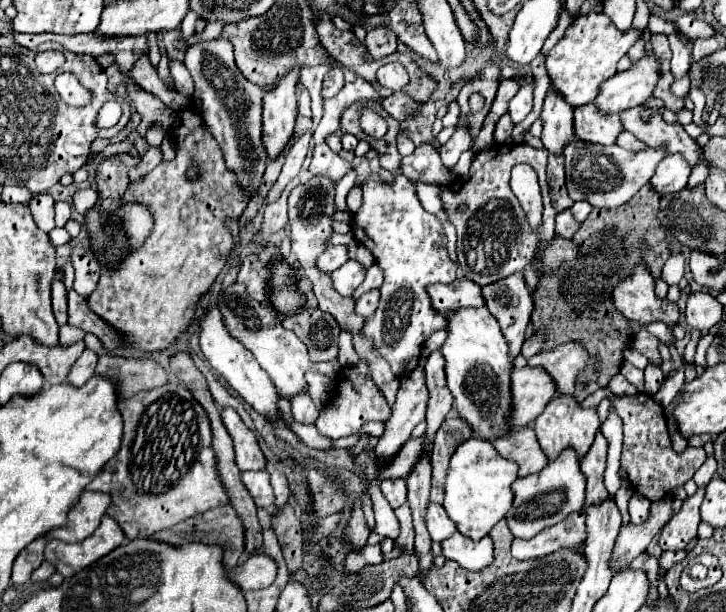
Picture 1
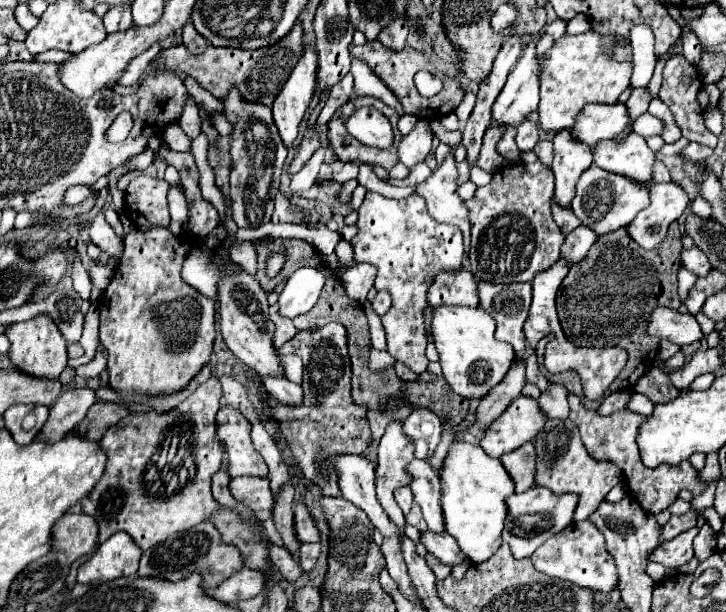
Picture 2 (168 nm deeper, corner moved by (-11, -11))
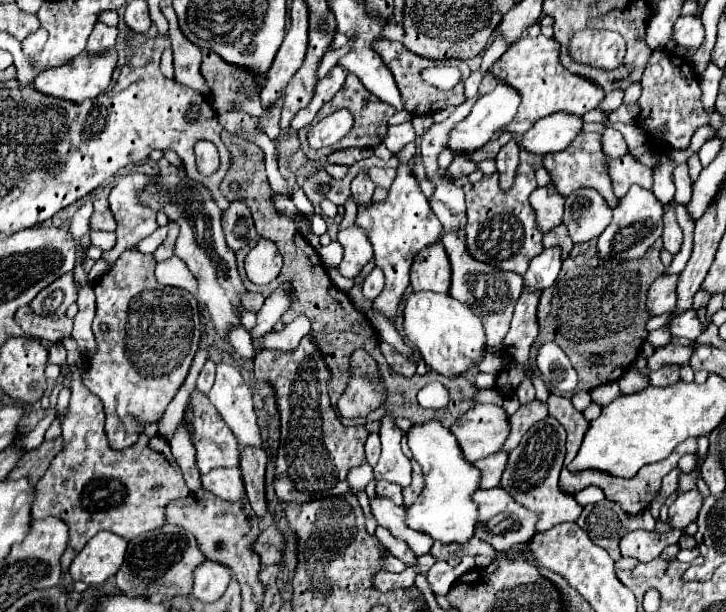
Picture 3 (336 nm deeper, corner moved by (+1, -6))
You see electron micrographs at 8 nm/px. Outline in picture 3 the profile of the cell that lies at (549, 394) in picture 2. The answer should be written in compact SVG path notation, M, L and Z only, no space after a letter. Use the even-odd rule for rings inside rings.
M534 400L534 402L530 402L528 406L520 406L518 412L508 418L508 422L510 422L510 434L508 434L502 450L510 454L510 452L518 446L518 442L520 442L520 438L526 434L526 430L528 430L532 424L536 424L538 420L544 420L546 416L548 416L548 408L546 408L546 404L540 402L540 400Z

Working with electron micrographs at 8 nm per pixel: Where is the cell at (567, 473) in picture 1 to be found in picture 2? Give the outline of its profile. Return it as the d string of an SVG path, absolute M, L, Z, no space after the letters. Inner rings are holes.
M532 487L526 493L514 493L508 497L508 519L502 531L502 539L510 545L516 559L530 557L546 539L560 533L574 523L574 511L578 505L576 493L554 493L548 487Z

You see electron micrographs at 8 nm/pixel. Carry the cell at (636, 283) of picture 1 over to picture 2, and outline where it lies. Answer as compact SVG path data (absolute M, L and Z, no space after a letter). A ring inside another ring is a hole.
M654 307L648 319L648 335L666 339L676 345L690 345L702 339L700 325L694 315L682 315L668 307Z

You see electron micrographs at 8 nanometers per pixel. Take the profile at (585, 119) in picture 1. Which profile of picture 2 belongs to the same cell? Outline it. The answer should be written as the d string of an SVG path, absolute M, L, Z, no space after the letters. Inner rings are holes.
M630 131L620 143L610 139L600 141L594 147L594 163L598 167L618 175L628 175L644 185L650 183L654 159L656 155L646 145L644 137L640 137L634 131Z

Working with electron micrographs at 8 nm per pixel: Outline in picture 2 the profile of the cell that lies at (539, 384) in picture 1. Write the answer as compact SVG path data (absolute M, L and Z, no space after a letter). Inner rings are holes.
M520 395L510 407L488 427L482 449L492 457L502 457L508 451L532 441L546 425L548 417L542 413L538 401L528 395Z

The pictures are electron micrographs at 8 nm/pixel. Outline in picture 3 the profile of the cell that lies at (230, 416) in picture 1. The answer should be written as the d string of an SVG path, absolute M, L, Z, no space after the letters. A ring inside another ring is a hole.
M194 390L190 394L188 408L192 410L192 418L182 420L182 424L190 432L190 440L192 440L194 448L196 448L196 466L198 466L200 474L206 474L208 470L220 468L220 466L238 466L238 442L236 442L236 436L232 434L232 430L228 430L226 422L220 418L220 414L216 414L216 408L208 400L208 396Z

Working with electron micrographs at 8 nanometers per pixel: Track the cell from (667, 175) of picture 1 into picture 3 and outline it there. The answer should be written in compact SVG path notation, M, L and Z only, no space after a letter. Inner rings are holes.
M632 186L632 190L614 208L612 222L608 224L608 228L598 236L596 244L598 256L602 260L612 260L612 262L642 258L644 252L662 236L662 214L664 210L660 208L660 202L656 202L656 196L650 190Z

